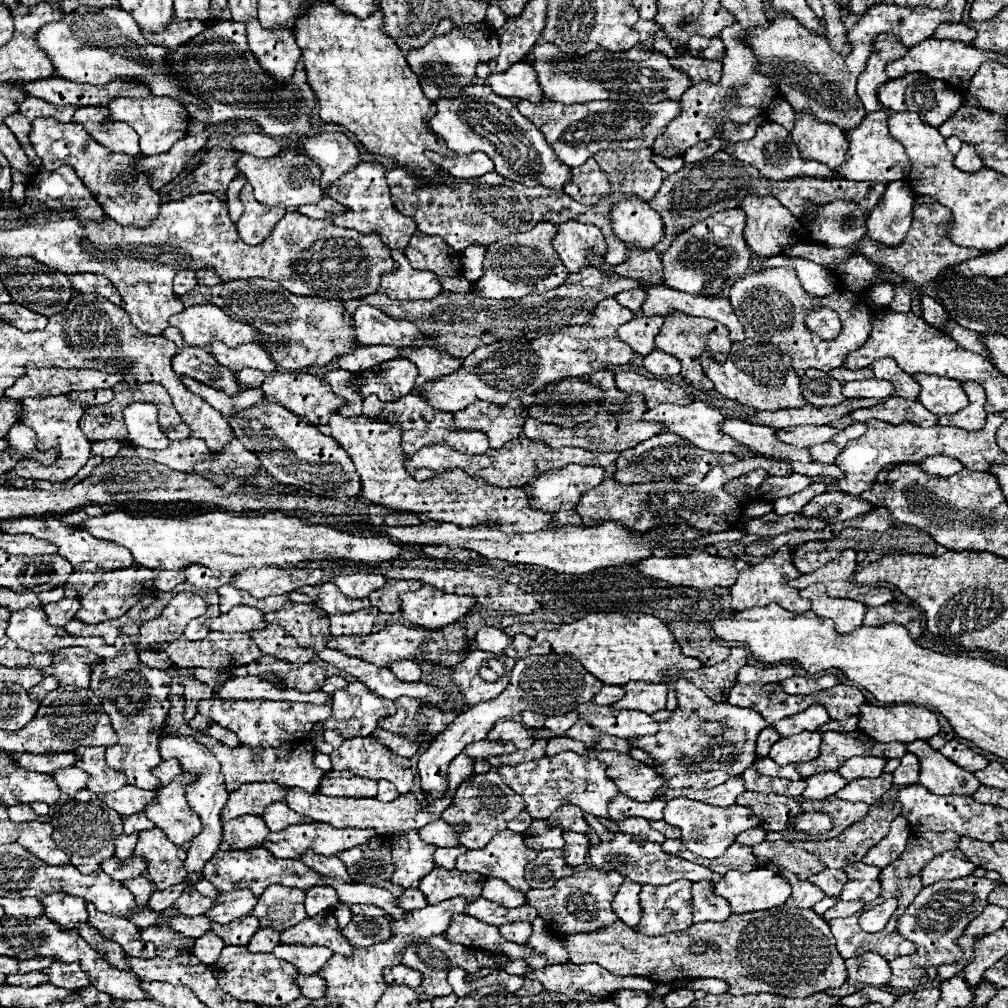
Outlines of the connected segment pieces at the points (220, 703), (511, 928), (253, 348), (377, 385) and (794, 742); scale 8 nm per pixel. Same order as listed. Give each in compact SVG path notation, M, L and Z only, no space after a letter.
M208 699L198 703L198 713L212 719L220 727L230 729L238 735L242 745L250 747L280 747L290 741L308 739L308 731L314 723L326 721L332 713L332 705L312 705L312 703L290 703L290 701L224 701L224 699Z
M518 921L518 923L500 925L500 933L502 933L508 941L522 945L522 943L528 941L528 937L530 937L530 933L532 933L532 927L530 927L530 923L526 923L526 921Z
M214 341L210 345L210 353L220 365L228 367L230 371L244 369L244 367L254 367L260 371L276 371L278 369L278 365L272 361L268 351L256 343L246 343L236 349L230 349L224 343Z
M392 359L364 371L362 375L366 379L360 387L362 397L374 393L380 401L396 401L412 391L418 369L408 359Z
M804 731L798 735L778 739L770 749L770 759L778 765L806 763L818 757L822 735L818 731Z

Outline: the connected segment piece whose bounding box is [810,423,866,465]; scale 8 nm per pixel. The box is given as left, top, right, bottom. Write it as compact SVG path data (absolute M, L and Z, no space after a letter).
M854 423L854 431L852 427L850 429L844 429L838 433L838 439L832 439L828 443L822 443L822 445L814 445L810 447L810 453L812 457L818 461L818 463L836 463L836 457L844 451L846 443L852 439L852 437L858 437L860 433L866 431L866 425L864 423Z

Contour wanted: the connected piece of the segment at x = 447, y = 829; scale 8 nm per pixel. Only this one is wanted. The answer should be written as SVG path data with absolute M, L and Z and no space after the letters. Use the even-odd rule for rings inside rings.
M442 819L432 821L430 825L422 827L418 831L418 835L420 835L420 839L424 839L426 843L432 843L436 847L456 847L458 845L454 827L448 825L446 821L442 821Z

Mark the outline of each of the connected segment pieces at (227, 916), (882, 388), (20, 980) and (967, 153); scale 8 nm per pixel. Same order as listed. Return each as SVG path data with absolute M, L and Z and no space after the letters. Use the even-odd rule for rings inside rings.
M248 889L220 893L216 897L216 905L206 913L206 917L214 923L230 923L234 919L248 915L254 909L256 901L258 899Z
M862 379L842 385L844 397L878 397L888 399L892 395L892 383L884 379Z
M32 971L32 973L26 973L26 975L8 975L4 979L6 985L20 985L20 987L36 987L36 985L42 985L42 983L48 983L48 977L42 973L42 971Z
M964 145L960 149L960 153L956 155L954 159L954 165L962 171L968 171L968 173L976 173L982 169L982 159L976 155L976 151L970 147L970 145Z

